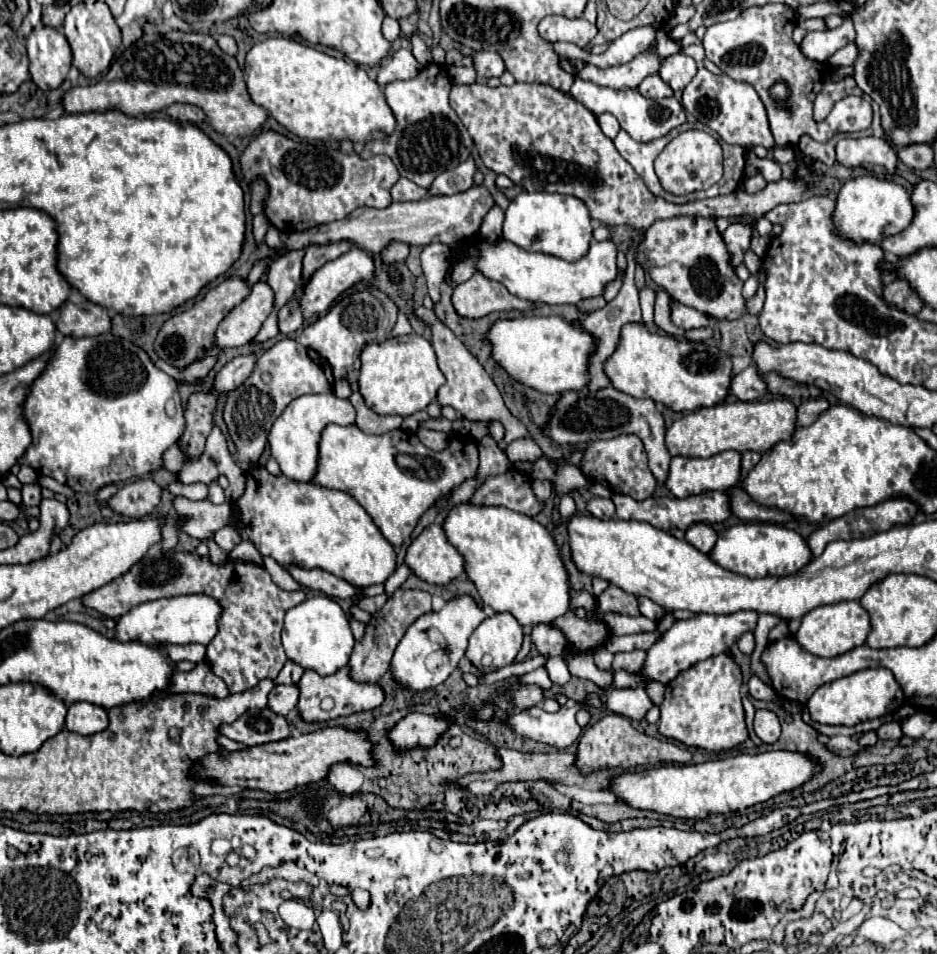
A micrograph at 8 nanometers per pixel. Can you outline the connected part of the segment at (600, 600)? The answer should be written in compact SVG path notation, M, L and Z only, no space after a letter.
M609 585L599 597L597 597L597 609L601 613L621 613L621 615L631 615L637 617L639 607L637 607L637 597L625 593L623 589Z

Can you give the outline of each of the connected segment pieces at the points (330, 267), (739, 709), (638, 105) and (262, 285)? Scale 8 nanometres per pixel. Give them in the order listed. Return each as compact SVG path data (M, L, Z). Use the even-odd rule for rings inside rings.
M351 247L343 257L337 257L335 261L329 261L323 265L323 269L317 269L309 281L303 285L303 293L299 297L299 307L303 313L303 319L309 321L313 315L321 315L329 309L329 305L351 285L359 281L371 281L373 279L373 257L357 247Z
M727 653L699 661L697 665L679 673L675 681L665 687L665 699L659 707L659 733L687 747L699 747L707 751L727 751L747 741L749 731L745 725L745 711L739 693L741 681L741 669Z
M579 77L575 79L569 95L577 101L581 101L591 113L601 115L601 113L613 113L619 119L621 129L625 129L635 141L653 141L659 139L663 135L667 135L671 129L679 127L685 123L685 109L683 105L675 99L675 97L663 97L663 99L647 99L643 95L639 95L637 89L625 89L625 91L617 91L617 89L607 89L595 83L587 83L581 81Z
M257 281L251 285L251 293L219 323L215 333L217 347L241 347L247 345L263 321L273 311L273 289L267 281Z

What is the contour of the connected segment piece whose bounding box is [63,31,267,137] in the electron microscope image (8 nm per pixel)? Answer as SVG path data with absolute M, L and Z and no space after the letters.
M169 31L165 35L151 33L143 35L139 41L135 41L131 47L127 47L113 63L111 63L111 81L99 81L95 85L87 87L73 87L63 97L63 107L67 113L89 113L89 111L107 111L107 109L119 109L121 113L129 117L149 115L155 111L161 111L173 103L191 103L205 111L209 125L221 133L221 135L233 135L233 137L249 137L257 129L263 127L267 121L267 111L259 105L255 105L247 93L245 77L241 67L237 65L237 59L223 53L217 45L217 41L211 35L195 33L195 31Z

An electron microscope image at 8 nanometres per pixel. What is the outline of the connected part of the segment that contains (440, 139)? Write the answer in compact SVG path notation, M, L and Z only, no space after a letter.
M437 63L427 65L413 79L389 83L385 87L385 97L397 117L397 129L383 141L365 143L359 155L363 159L369 159L373 155L387 155L399 169L401 177L407 177L419 187L429 189L439 173L457 167L473 151L471 135L449 105L449 89L451 81L447 77L447 71Z

